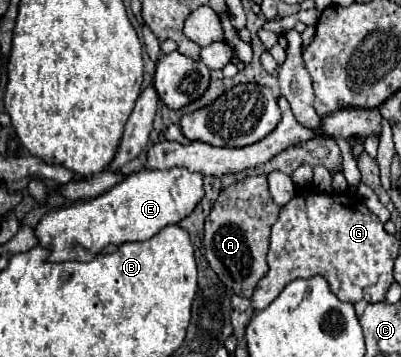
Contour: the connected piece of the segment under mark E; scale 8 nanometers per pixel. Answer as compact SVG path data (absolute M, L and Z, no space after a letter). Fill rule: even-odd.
M185 167L167 171L143 169L131 173L111 191L65 209L51 211L35 227L39 245L49 251L49 261L89 261L97 257L109 243L123 245L129 241L145 241L171 223L185 219L203 199L203 175L189 173Z

